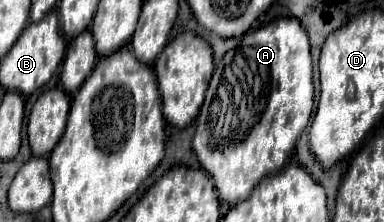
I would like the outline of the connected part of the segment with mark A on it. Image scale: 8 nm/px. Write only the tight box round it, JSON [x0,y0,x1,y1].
[194,17,314,205]

